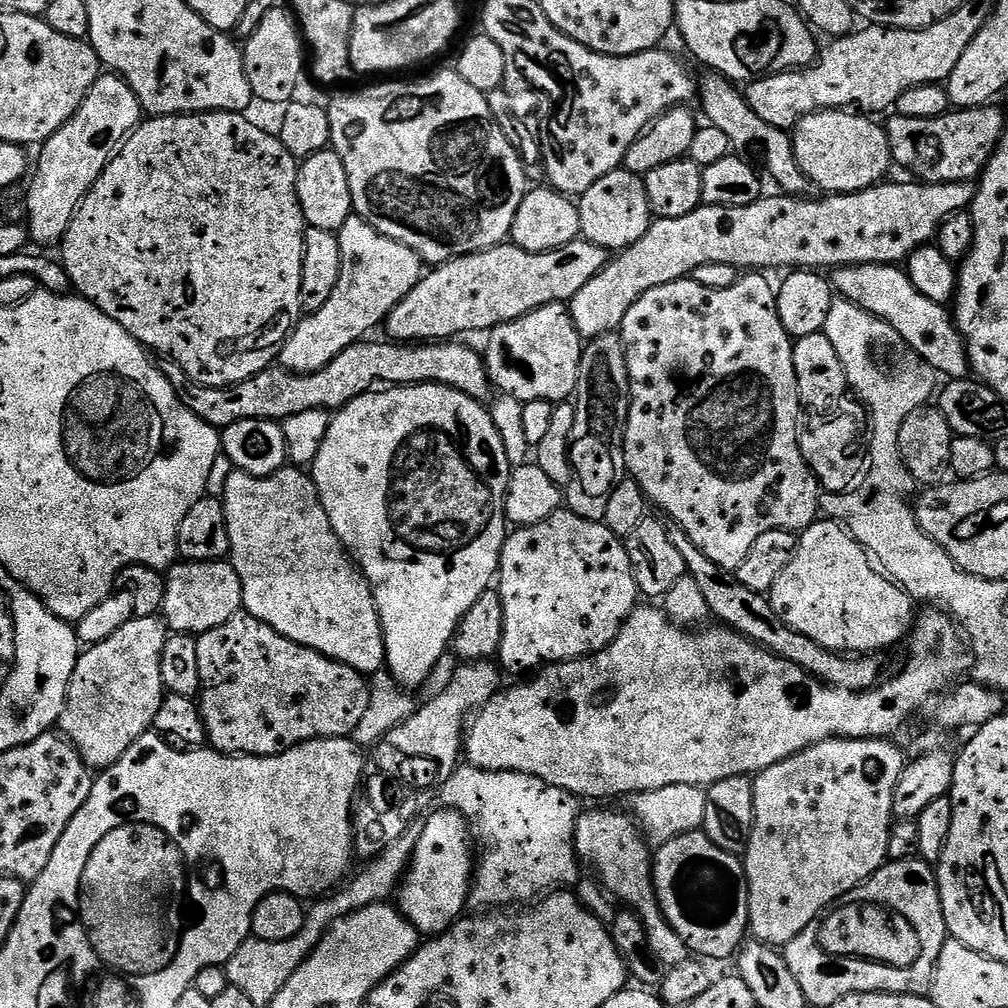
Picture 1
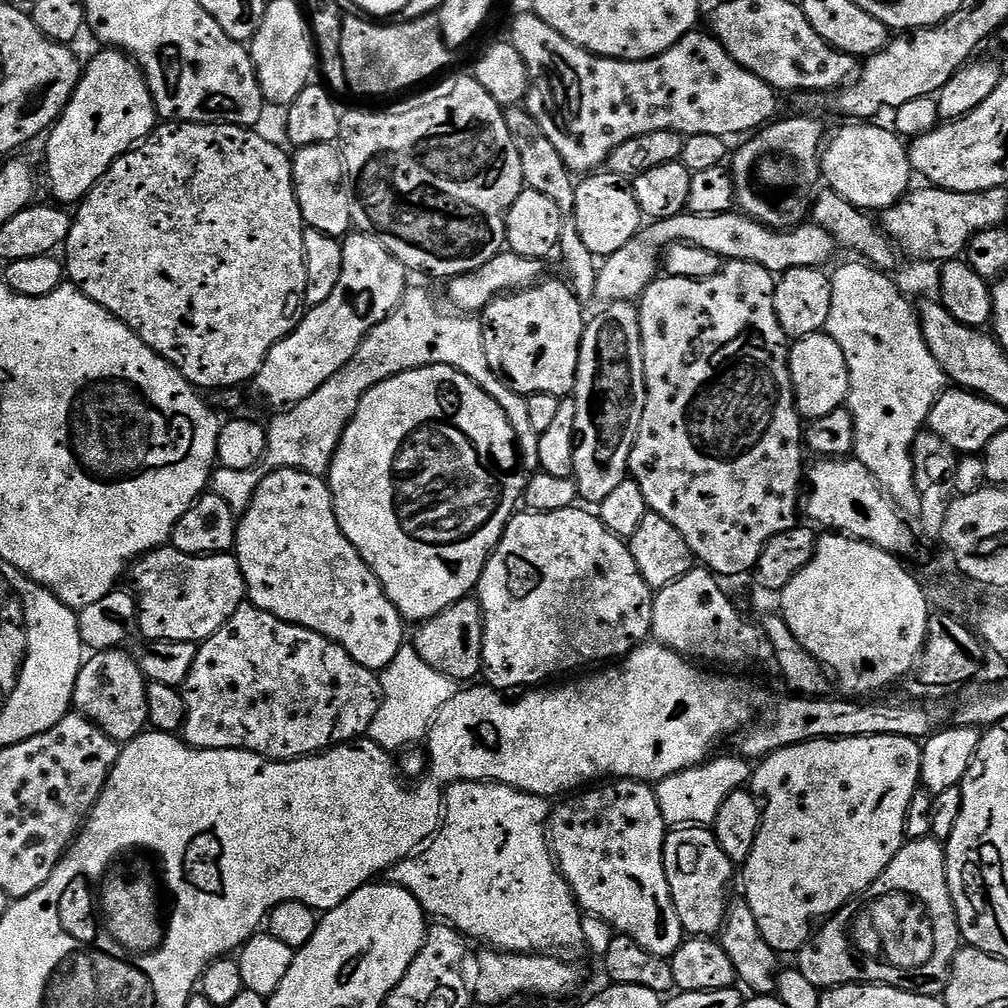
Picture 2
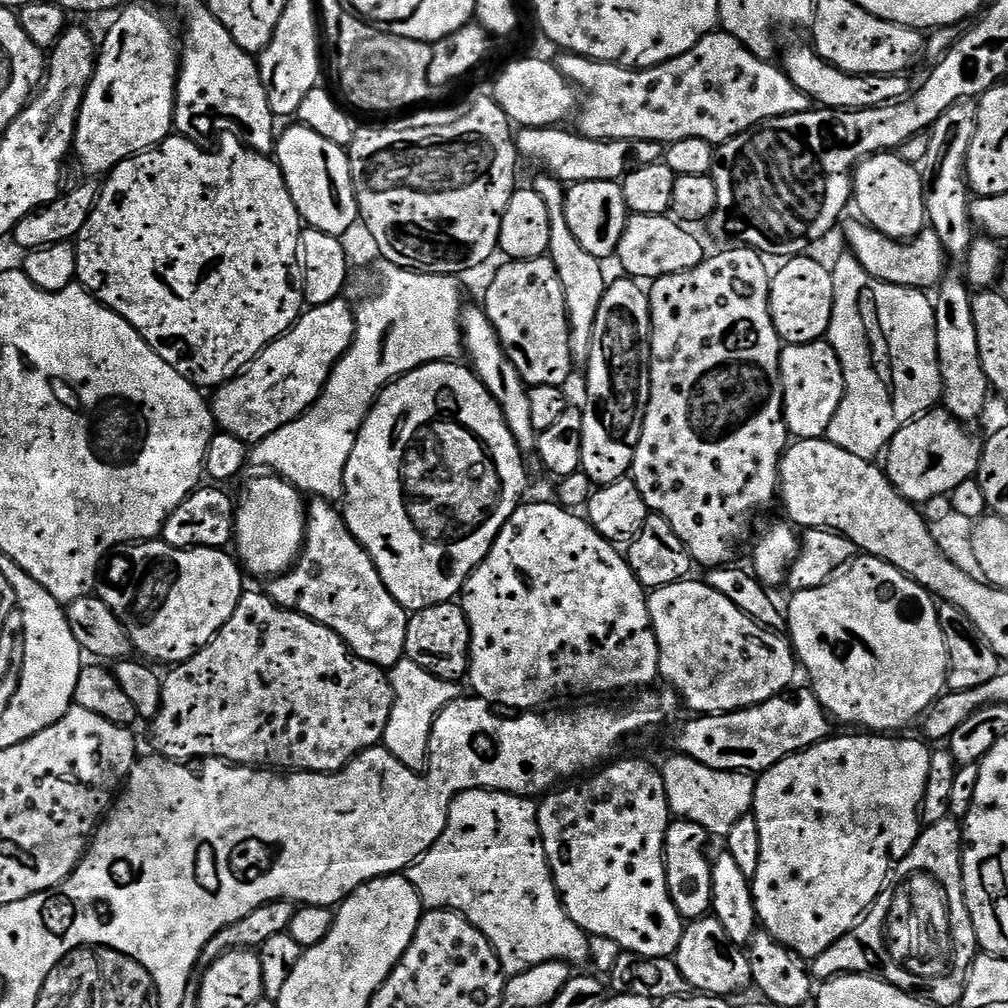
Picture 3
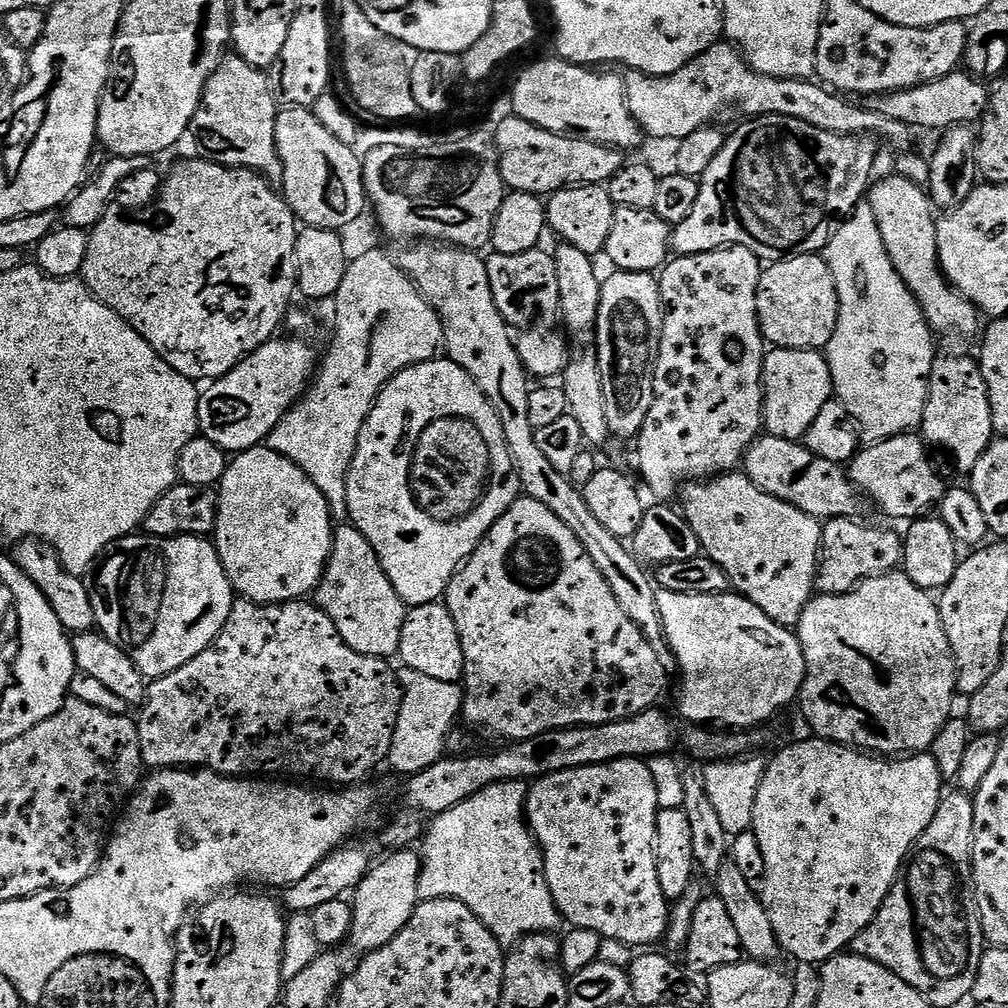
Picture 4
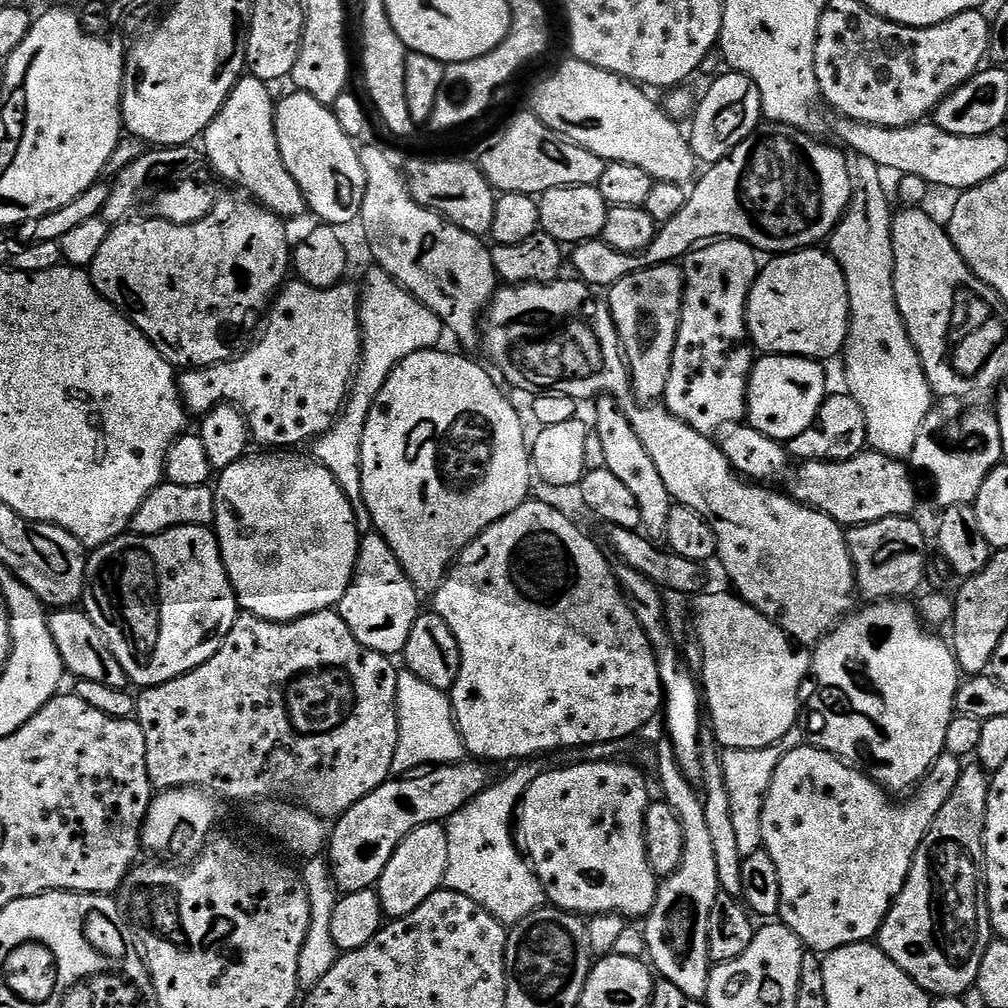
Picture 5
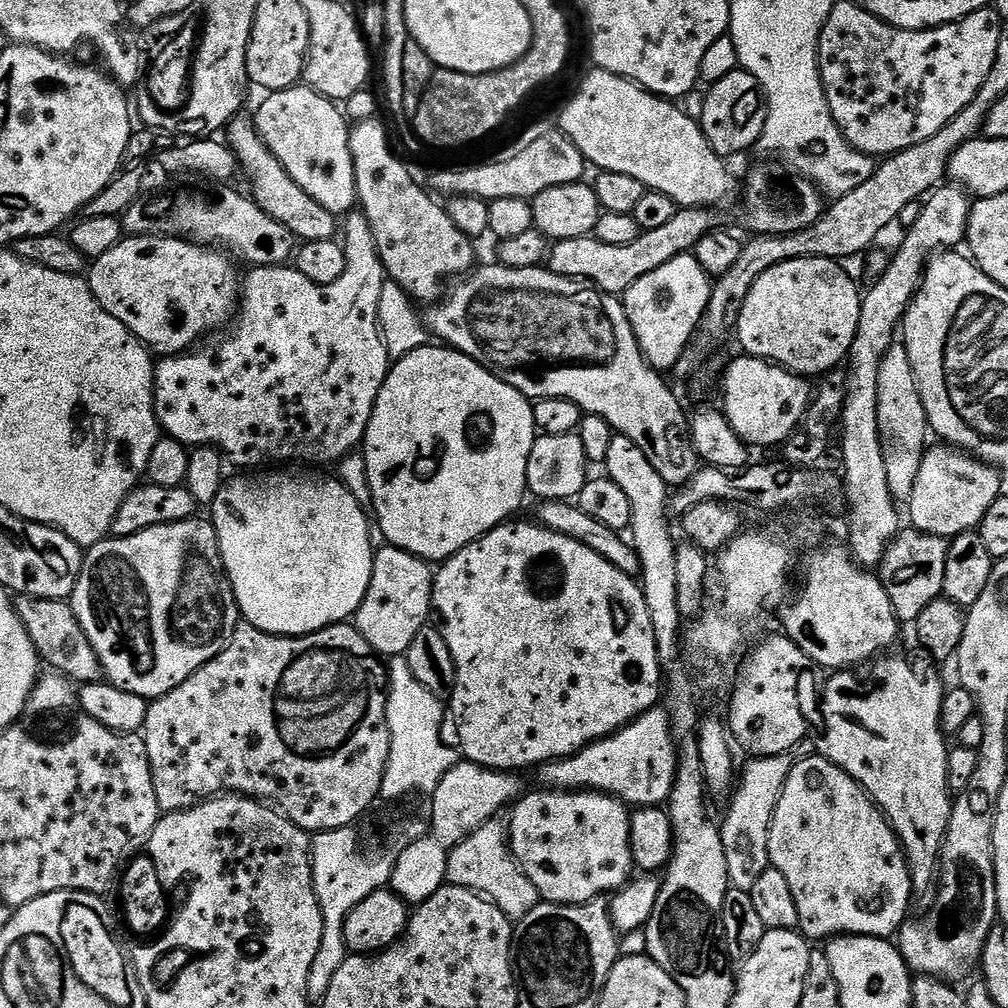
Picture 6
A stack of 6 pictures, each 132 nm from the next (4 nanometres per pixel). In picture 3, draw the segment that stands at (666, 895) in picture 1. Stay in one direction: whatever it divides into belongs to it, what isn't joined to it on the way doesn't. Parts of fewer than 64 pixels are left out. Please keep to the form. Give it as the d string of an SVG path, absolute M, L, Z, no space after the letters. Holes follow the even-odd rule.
M673 819L664 839L664 869L668 893L685 921L697 920L712 910L712 862L707 852L710 837L708 831L689 820Z

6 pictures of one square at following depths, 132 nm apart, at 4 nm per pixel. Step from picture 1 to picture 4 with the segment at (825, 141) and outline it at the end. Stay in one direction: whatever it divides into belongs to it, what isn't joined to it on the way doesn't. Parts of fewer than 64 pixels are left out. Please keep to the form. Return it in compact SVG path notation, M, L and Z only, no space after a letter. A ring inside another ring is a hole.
M889 174L885 180L879 180L871 185L870 203L874 218L878 218L878 230L882 230L882 242L890 254L890 262L894 262L894 270L898 270L902 282L906 282L919 302L933 333L953 332L956 336L972 336L976 331L979 333L982 328L980 309L957 288L953 288L941 271L936 237L937 217L932 216L934 204L929 193L904 176Z

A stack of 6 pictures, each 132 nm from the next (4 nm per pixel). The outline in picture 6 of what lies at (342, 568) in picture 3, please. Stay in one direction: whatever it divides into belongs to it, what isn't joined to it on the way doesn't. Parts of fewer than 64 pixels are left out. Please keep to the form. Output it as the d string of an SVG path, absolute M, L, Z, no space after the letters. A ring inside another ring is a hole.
M377 547L372 557L370 586L366 590L366 598L362 598L362 606L356 611L354 627L377 654L391 658L407 653L410 642L414 642L414 634L418 634L433 615L434 572L428 569L431 568L429 561L401 548L383 547Z

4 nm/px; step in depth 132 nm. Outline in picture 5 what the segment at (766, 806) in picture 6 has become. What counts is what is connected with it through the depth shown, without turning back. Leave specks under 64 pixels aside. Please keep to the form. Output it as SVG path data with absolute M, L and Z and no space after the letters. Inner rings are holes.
M797 726L785 734L778 743L768 748L741 748L727 749L721 755L721 766L725 772L726 790L730 796L730 810L733 812L735 833L740 843L740 850L743 857L761 851L762 848L762 806L766 794L770 790L770 782L774 778L774 770L778 770L778 762L790 750L803 748L806 744L806 732L803 727Z

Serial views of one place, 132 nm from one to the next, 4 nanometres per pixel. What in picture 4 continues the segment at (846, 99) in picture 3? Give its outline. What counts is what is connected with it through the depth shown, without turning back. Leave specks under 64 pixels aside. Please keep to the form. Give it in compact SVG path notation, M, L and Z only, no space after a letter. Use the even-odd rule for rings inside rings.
M957 70L934 82L898 90L887 94L876 94L871 97L870 106L878 114L894 118L894 122L907 124L909 128L940 128L947 130L959 124L975 125L987 112L990 103L990 88L983 79L967 71Z

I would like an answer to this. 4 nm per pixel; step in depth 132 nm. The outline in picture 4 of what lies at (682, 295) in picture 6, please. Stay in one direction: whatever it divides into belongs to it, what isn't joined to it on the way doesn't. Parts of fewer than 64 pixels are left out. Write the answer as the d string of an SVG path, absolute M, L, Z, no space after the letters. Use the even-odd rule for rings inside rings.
M622 272L611 273L613 276L601 283L602 298L598 306L598 318L594 333L596 357L600 363L602 386L606 394L606 420L609 433L620 440L631 441L639 437L644 429L646 414L650 414L650 406L654 406L654 378L656 377L656 359L660 353L662 342L662 326L666 311L660 297L659 279L651 272Z

